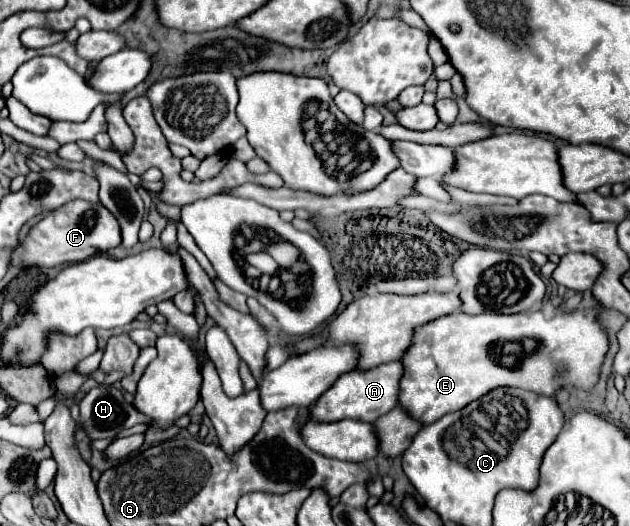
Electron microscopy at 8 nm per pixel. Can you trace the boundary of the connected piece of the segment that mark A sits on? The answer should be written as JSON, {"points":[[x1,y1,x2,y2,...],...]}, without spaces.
{"points":[[384,363,368,371,348,371,342,373,334,385,318,397,318,401,312,405,310,415,316,423,332,423,342,419,356,419,364,423,374,423,380,415,388,413,396,407,398,399,398,381,402,377,402,363]]}

